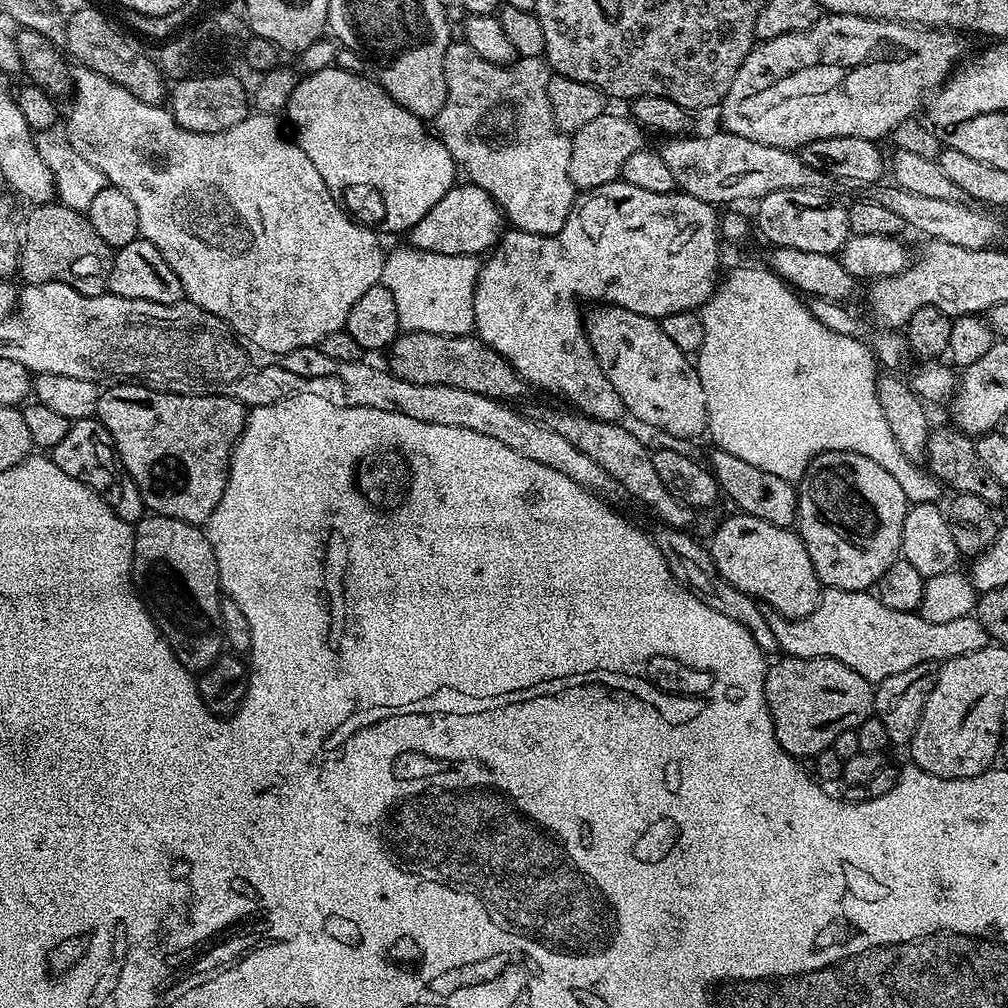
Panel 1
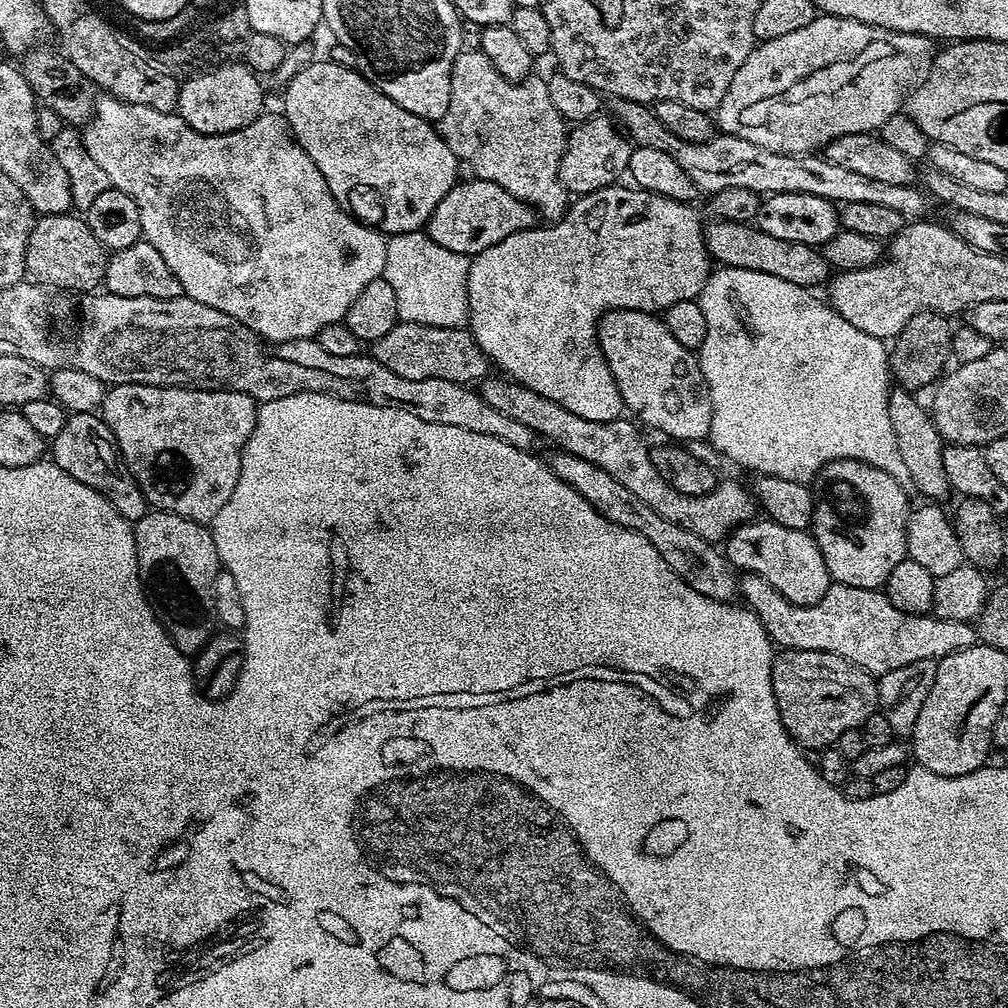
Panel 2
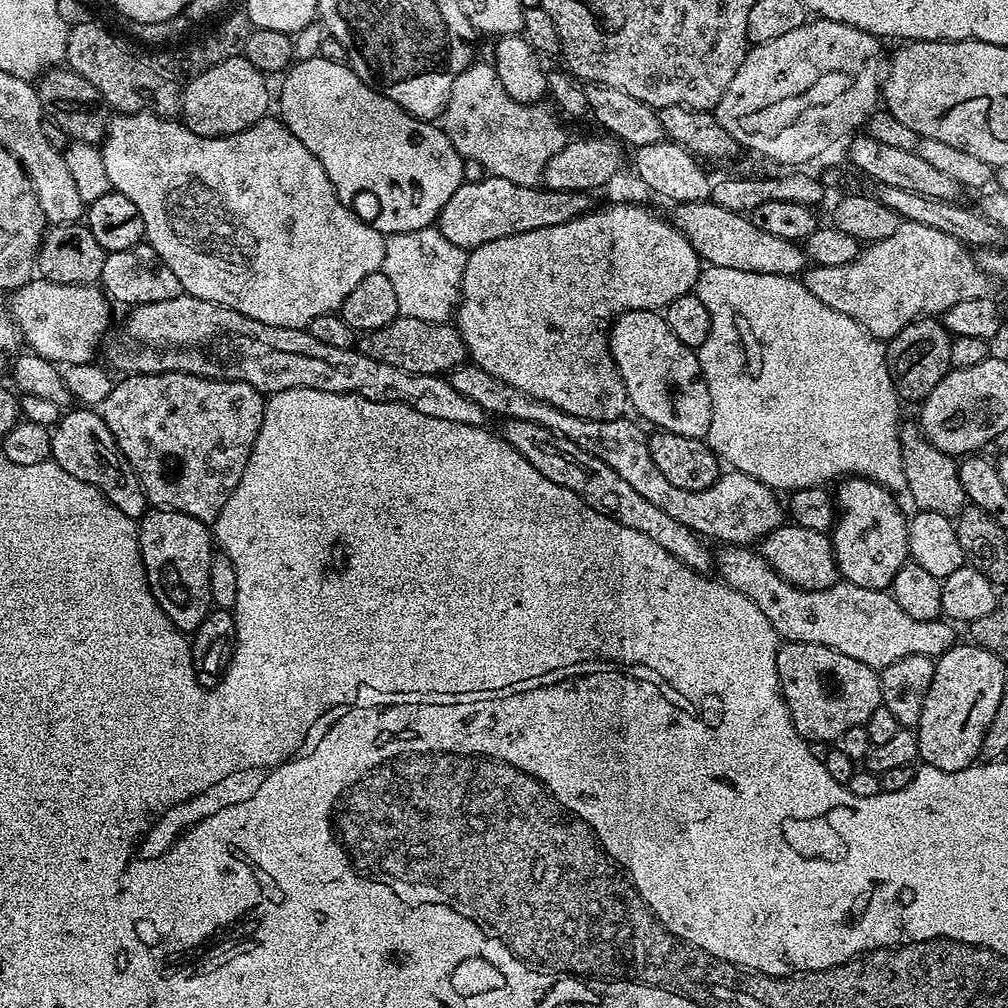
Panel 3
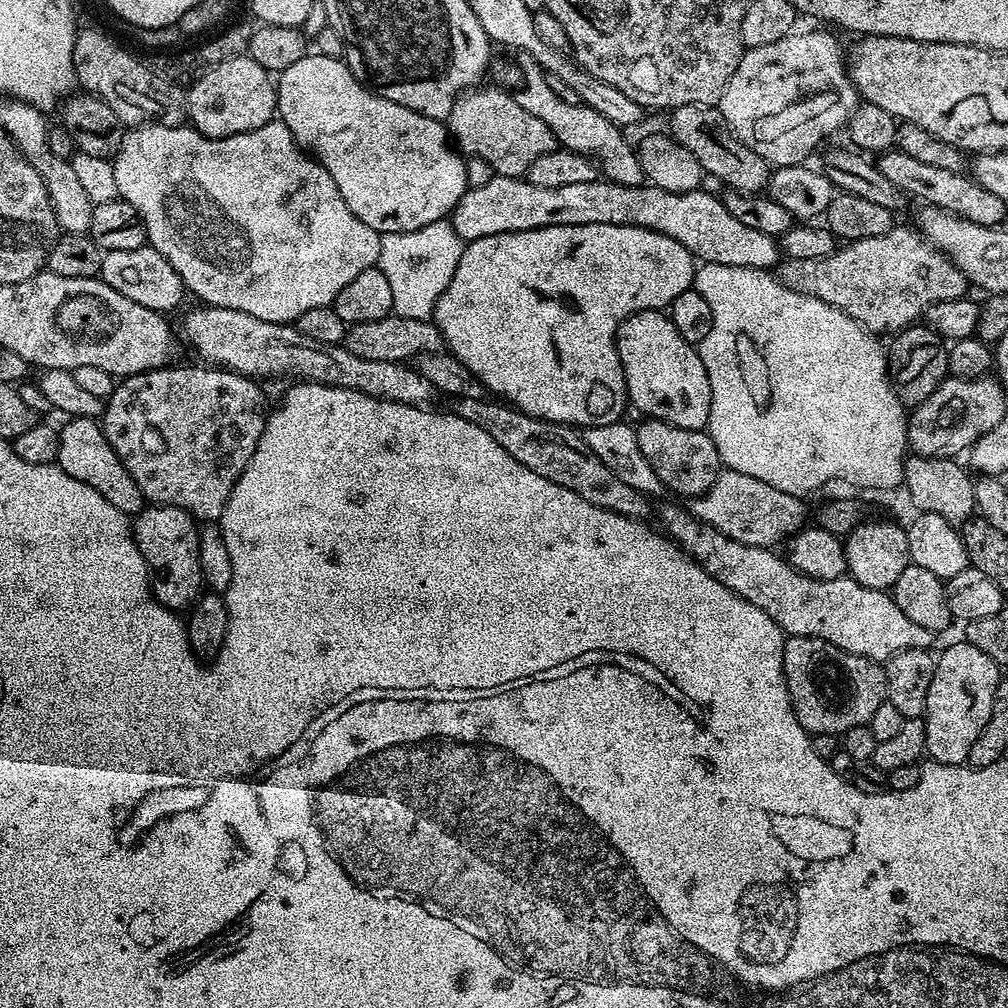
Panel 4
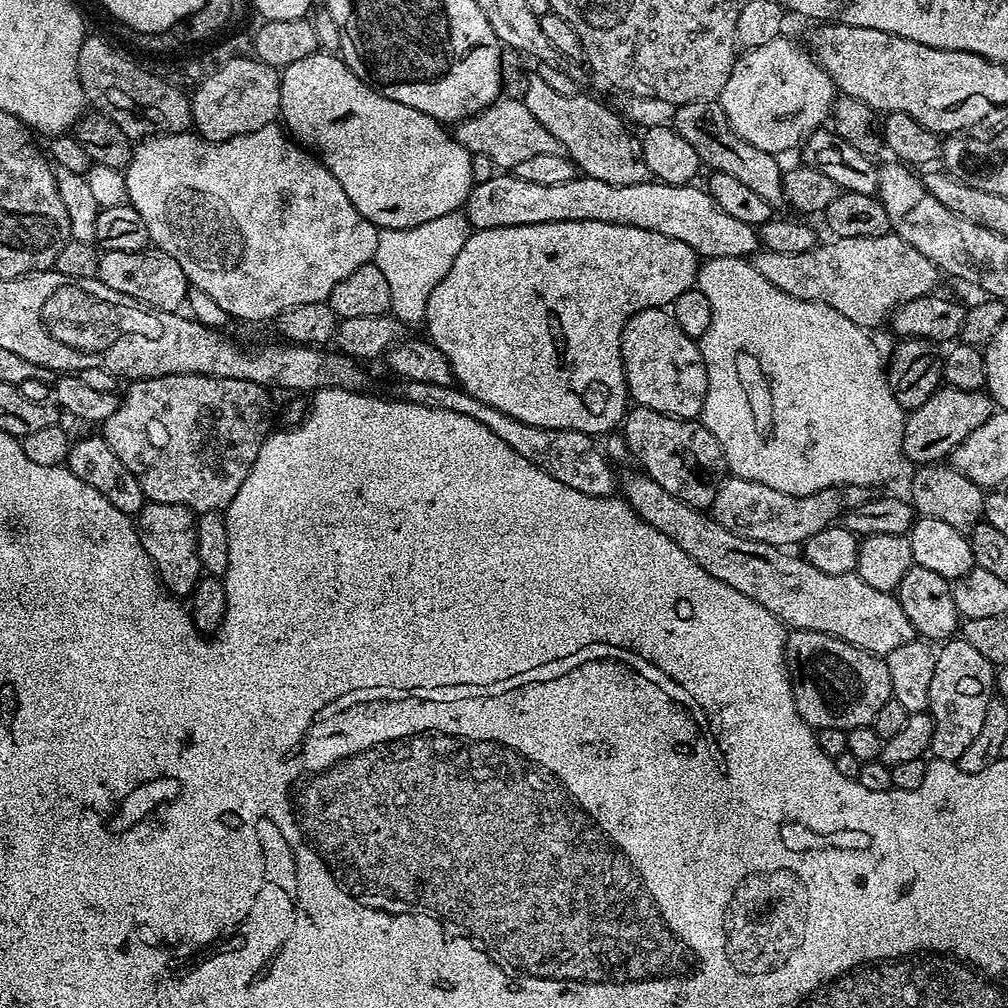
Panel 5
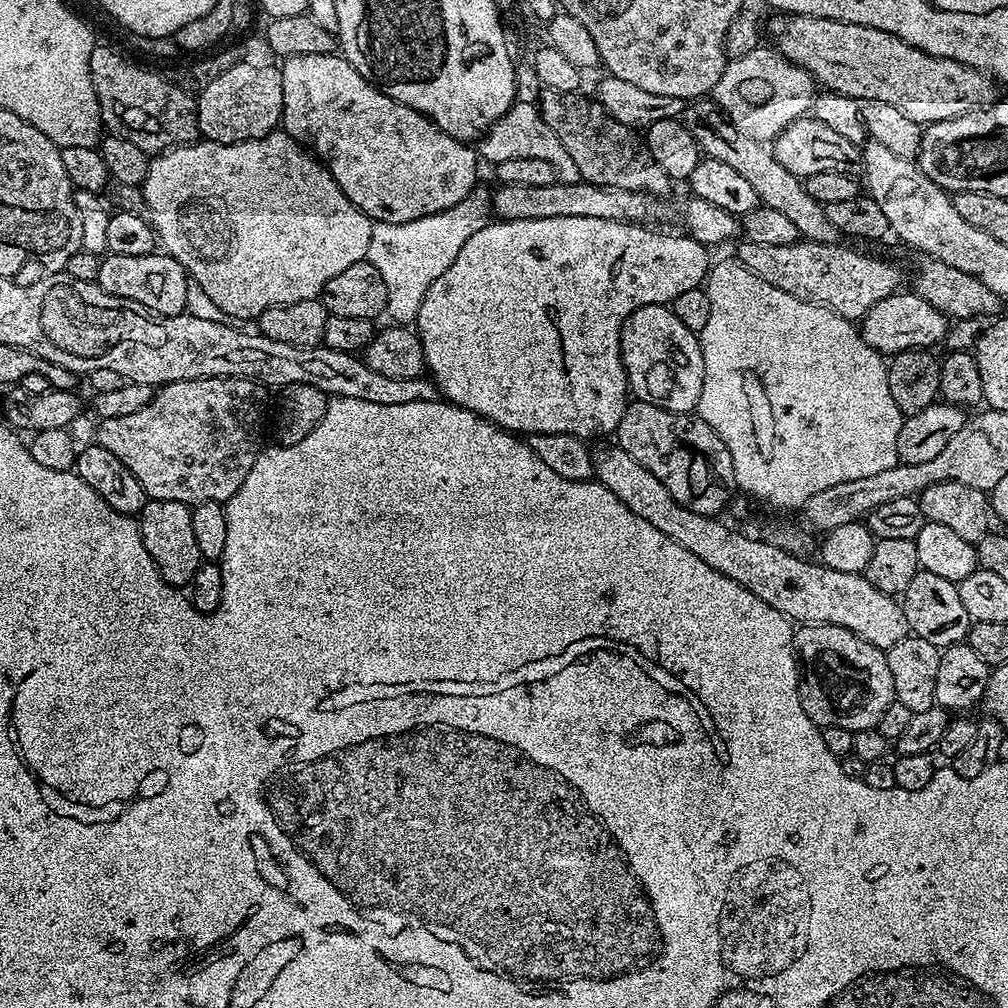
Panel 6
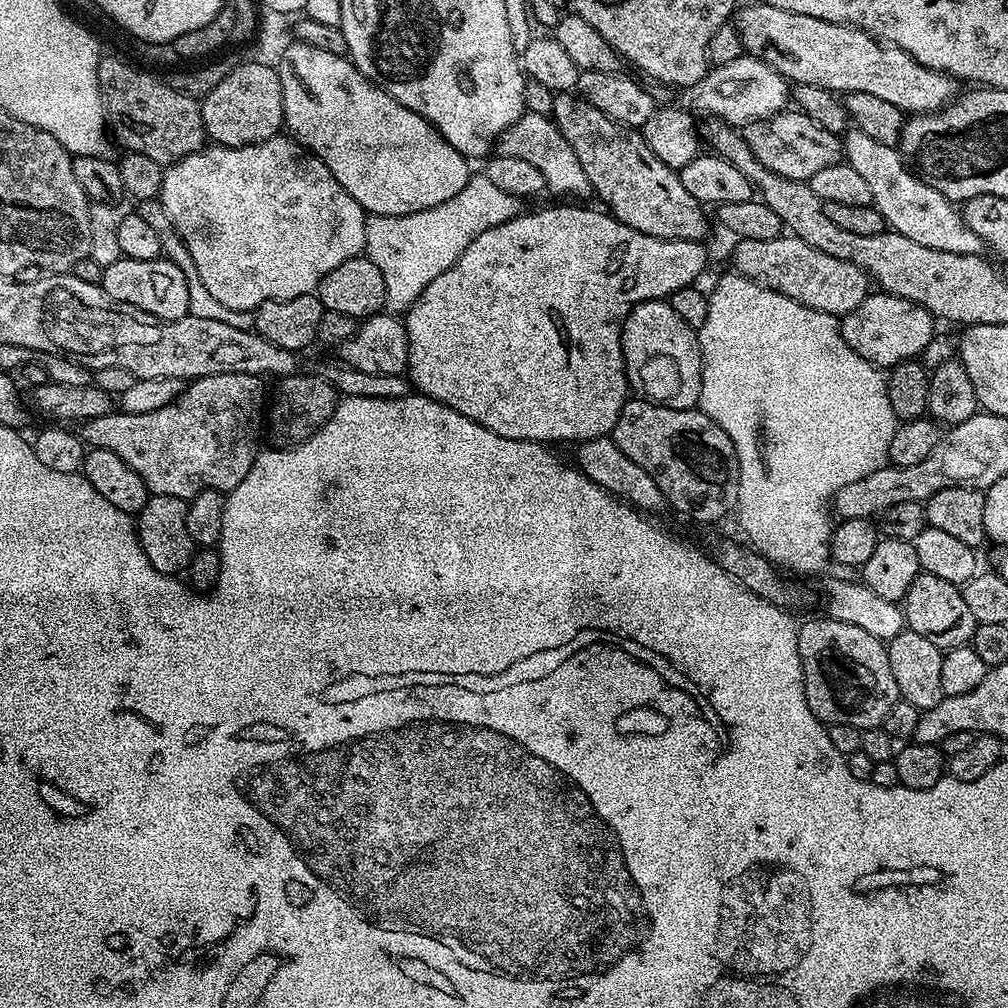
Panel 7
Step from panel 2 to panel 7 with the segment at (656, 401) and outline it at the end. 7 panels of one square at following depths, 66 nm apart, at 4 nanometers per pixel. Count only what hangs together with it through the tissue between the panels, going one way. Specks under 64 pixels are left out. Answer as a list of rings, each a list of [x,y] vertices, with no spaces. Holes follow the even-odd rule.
[[[667,299],[634,304],[620,335],[624,369],[637,397],[667,408],[695,408],[700,402],[700,342],[697,329],[674,314]]]

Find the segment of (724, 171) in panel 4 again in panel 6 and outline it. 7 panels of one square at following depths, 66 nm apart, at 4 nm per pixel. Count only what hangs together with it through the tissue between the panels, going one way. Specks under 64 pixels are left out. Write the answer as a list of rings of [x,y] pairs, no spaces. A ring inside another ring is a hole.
[[[701,98],[685,103],[682,122],[707,159],[726,162],[726,166],[733,168],[737,174],[742,174],[742,178],[746,178],[747,184],[754,189],[754,194],[758,194],[761,205],[770,210],[778,210],[787,220],[794,222],[803,239],[819,244],[841,243],[840,232],[834,230],[830,218],[826,218],[824,205],[810,198],[810,194],[804,189],[804,180],[790,174],[790,170],[786,170],[761,141],[742,134],[729,124],[724,113],[711,99]]]

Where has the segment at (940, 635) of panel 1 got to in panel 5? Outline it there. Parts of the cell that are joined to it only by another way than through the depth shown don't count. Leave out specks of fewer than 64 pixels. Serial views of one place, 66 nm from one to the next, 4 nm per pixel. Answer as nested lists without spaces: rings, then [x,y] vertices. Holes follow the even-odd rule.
[[[635,471],[626,473],[624,478],[622,476],[622,496],[638,514],[638,518],[650,522],[654,530],[666,534],[670,542],[677,544],[714,580],[726,582],[726,586],[738,590],[738,594],[746,594],[746,598],[758,602],[758,606],[766,606],[766,610],[770,610],[770,614],[777,616],[789,629],[801,628],[811,632],[825,632],[850,642],[862,650],[873,652],[875,656],[881,658],[887,657],[890,650],[898,650],[898,646],[906,646],[906,642],[917,639],[914,626],[910,626],[910,618],[906,618],[899,599],[893,593],[874,590],[874,586],[866,586],[866,582],[862,582],[862,578],[855,572],[822,574],[822,570],[810,566],[808,561],[799,555],[791,556],[791,551],[775,548],[766,542],[754,542],[750,538],[742,538],[726,530],[726,526],[719,524],[707,511],[674,498],[674,494],[670,494],[670,490],[662,490],[662,486],[654,482],[654,478],[645,476],[643,471]]]

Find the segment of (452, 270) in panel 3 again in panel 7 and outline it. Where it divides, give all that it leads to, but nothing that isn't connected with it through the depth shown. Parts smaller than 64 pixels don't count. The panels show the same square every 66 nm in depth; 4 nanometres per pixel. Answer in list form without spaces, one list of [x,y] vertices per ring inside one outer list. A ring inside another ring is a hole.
[[[472,174],[454,198],[446,198],[446,202],[433,208],[405,216],[369,215],[366,219],[364,252],[368,260],[378,266],[382,282],[386,282],[384,303],[387,311],[392,314],[407,313],[422,290],[426,290],[438,274],[450,270],[466,246],[478,238],[478,234],[486,234],[486,230],[494,230],[494,226],[502,226],[502,222],[521,215],[520,204],[521,197],[498,190],[488,176]]]

